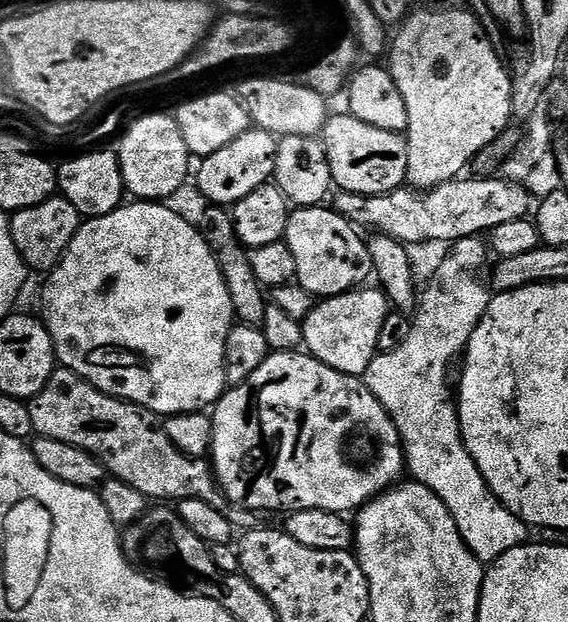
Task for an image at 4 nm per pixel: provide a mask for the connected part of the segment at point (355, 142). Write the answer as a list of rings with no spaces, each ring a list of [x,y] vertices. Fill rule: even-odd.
[[[350,112],[332,113],[323,125],[321,141],[327,149],[332,183],[344,194],[375,198],[378,194],[391,194],[407,182],[409,148],[402,133],[373,128],[373,124],[357,120]]]

